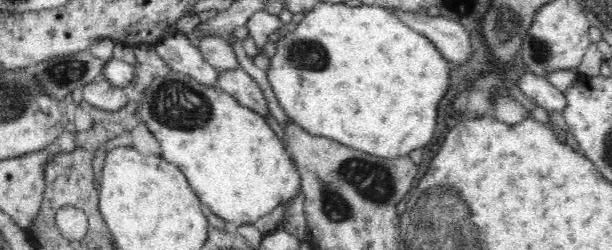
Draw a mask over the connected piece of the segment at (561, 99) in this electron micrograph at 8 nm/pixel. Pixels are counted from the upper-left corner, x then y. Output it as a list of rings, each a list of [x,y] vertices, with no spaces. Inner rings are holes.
[[[526,72],[519,79],[517,85],[528,96],[534,99],[535,103],[541,105],[548,112],[557,111],[562,113],[567,107],[567,100],[562,91],[559,91],[544,77],[533,75],[531,72]]]

